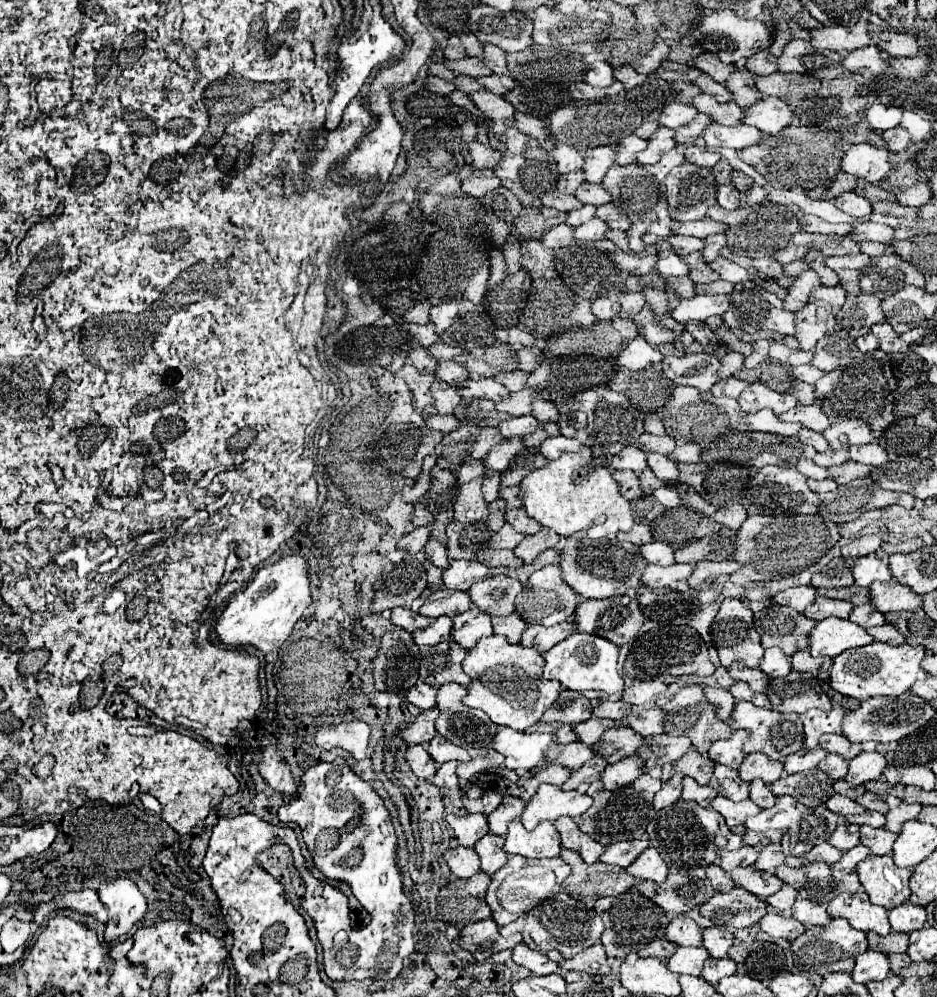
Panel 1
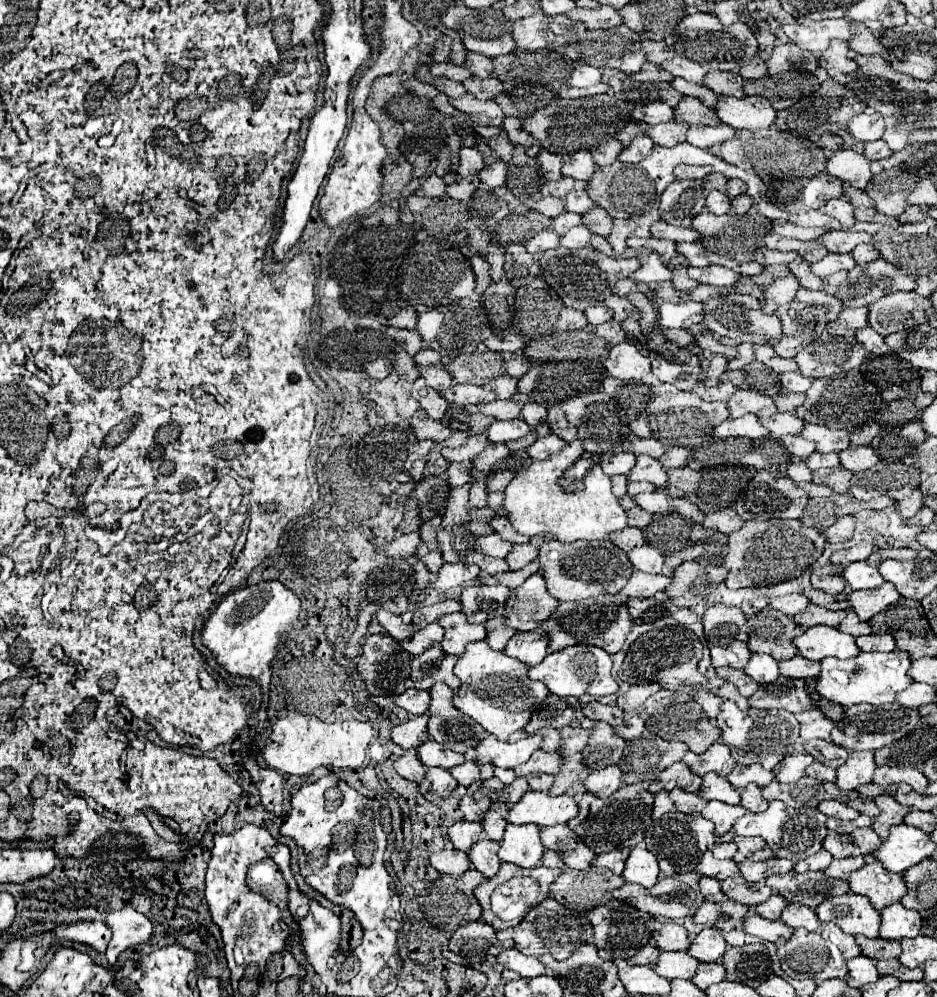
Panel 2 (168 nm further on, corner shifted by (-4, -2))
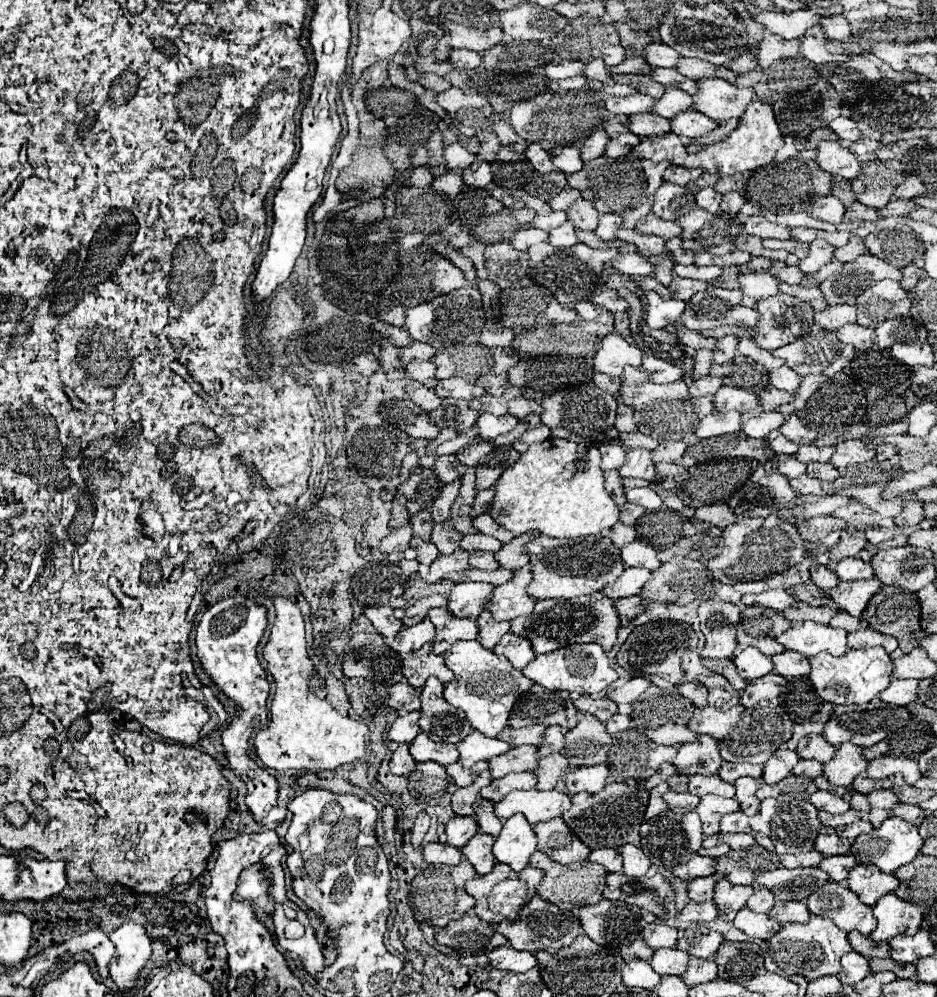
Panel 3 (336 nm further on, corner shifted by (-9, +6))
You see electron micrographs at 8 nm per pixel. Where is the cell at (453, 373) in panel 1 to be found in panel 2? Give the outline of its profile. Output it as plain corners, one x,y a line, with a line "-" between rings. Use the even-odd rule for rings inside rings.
442,366
420,368
420,376
426,380
426,386
436,392
444,392
446,388
452,386
452,376

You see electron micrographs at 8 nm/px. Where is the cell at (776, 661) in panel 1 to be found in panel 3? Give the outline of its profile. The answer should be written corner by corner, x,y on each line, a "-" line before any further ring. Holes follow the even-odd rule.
745,648
735,656
737,672
747,680
753,682
769,672
773,672
773,660
765,654
761,654
757,648

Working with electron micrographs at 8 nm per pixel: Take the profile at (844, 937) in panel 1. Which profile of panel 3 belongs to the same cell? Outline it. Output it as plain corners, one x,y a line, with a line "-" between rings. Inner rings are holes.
815,916
807,924
783,924
783,928
769,940
769,954
773,962
781,968
783,974
793,976
801,974
809,980
809,976
827,976
841,972
841,956
851,952
851,944
847,932
839,930
833,920

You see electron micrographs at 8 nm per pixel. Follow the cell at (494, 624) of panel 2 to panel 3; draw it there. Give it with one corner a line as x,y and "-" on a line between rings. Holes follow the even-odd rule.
485,610
485,612
479,614
477,624
479,624
481,644
485,648
493,648
501,640
501,636
511,630
511,624
509,622
497,622
497,620
493,620
493,616
491,616
489,610

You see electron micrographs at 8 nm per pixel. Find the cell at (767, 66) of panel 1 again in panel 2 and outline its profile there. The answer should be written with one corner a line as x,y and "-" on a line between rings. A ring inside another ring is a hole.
754,56
750,62
746,62
744,66
740,66
738,74
740,74
742,78
746,78
746,80
762,78
762,76
766,76
766,66
764,66
764,62
762,62
758,56

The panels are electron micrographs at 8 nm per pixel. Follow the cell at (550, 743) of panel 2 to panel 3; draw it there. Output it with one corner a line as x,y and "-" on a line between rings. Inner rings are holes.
543,724
529,726
529,728
517,728
517,730
513,732
511,746
521,746
521,744
535,744
535,746
537,746
537,744
543,742
545,730
547,730
547,726
543,726

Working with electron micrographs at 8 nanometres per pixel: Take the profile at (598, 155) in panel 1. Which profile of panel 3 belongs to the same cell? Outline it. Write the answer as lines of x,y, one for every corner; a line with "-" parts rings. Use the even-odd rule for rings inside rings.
571,146
569,148
555,148
555,150
551,150
551,156
553,156
555,168
565,172
565,174
573,174
573,172
583,168
579,148
571,148

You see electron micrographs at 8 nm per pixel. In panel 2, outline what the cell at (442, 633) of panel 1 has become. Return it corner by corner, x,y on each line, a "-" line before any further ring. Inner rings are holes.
432,622
432,624
428,624
426,628
418,630
412,638
400,642
400,646
402,646
408,654
414,654
414,656
416,656
416,654
422,654
424,650
440,644
442,638
444,638
442,626
440,626
438,622

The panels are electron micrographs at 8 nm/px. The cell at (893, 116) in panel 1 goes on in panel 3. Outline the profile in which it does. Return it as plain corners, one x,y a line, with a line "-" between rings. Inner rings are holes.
839,116
839,118
831,120
829,122
829,128
839,136
839,140
843,144
851,144
851,142
855,142
855,140
861,138
861,132
857,128
857,122
851,120
851,118
847,118
847,116

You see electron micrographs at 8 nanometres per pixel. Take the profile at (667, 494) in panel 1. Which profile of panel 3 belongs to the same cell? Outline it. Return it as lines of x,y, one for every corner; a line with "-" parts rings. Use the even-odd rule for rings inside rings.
645,486
645,488
631,488
627,490
627,500
633,502
633,504
639,504
647,510
657,510
663,506
663,500
661,496
651,488
651,486

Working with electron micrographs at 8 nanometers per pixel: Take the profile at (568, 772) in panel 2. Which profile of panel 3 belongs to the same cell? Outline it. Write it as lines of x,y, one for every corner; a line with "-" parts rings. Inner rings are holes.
553,752
545,758
541,758
539,762
539,782
537,782
537,790
551,790
555,788
557,780
567,772
569,768
569,760
561,754
561,752

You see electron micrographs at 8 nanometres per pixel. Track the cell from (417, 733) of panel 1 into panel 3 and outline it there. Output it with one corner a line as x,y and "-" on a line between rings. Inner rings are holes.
409,712
409,714
405,714
405,716
399,716
395,722
393,722
393,726
391,726
391,730
389,730
389,740
393,740
393,742
399,742
399,744
409,744
409,742
413,742
413,738
421,732
421,728
419,728
419,718
421,718
421,712

